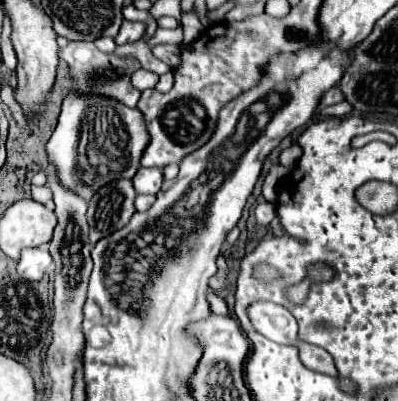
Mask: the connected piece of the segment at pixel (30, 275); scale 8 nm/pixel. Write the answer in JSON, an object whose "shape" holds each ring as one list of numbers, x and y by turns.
{"shape":[[47,247,23,249,23,255,17,265,17,273,25,281,41,281,51,263,53,263,53,259,51,259,51,253,47,251]]}

